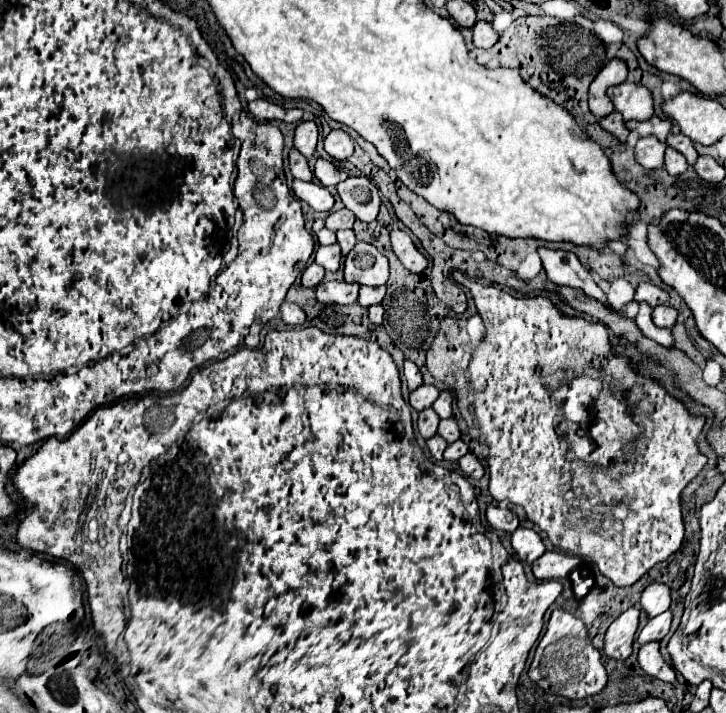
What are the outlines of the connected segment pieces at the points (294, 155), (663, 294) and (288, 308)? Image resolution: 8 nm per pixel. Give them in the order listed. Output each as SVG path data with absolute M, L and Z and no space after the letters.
M292 148L290 150L290 154L288 154L288 162L290 162L290 172L292 172L292 176L294 178L298 178L298 180L312 180L312 170L308 168L308 160L296 150L296 148Z
M642 282L636 288L634 300L636 302L648 302L654 308L654 306L660 306L660 304L668 304L668 292L654 286L654 284L650 284L650 282Z
M284 302L284 304L282 304L280 316L282 316L282 320L284 320L286 324L290 324L290 326L302 326L304 320L306 320L304 310L302 310L300 306L292 304L292 302Z

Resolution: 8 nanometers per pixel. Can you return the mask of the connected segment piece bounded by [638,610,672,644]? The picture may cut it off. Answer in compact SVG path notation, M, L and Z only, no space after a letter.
M670 610L650 618L648 624L640 630L638 642L644 644L644 642L652 642L652 640L662 640L670 630L670 622L672 622L672 612Z

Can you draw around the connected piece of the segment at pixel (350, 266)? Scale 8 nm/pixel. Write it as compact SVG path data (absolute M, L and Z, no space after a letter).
M358 242L344 260L344 280L362 286L384 286L388 280L388 260L372 244Z

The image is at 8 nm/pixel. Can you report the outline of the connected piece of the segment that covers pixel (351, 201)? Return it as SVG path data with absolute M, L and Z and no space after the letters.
M366 176L346 178L336 186L336 190L344 208L352 210L358 220L362 222L376 220L380 208L380 196L378 188Z

